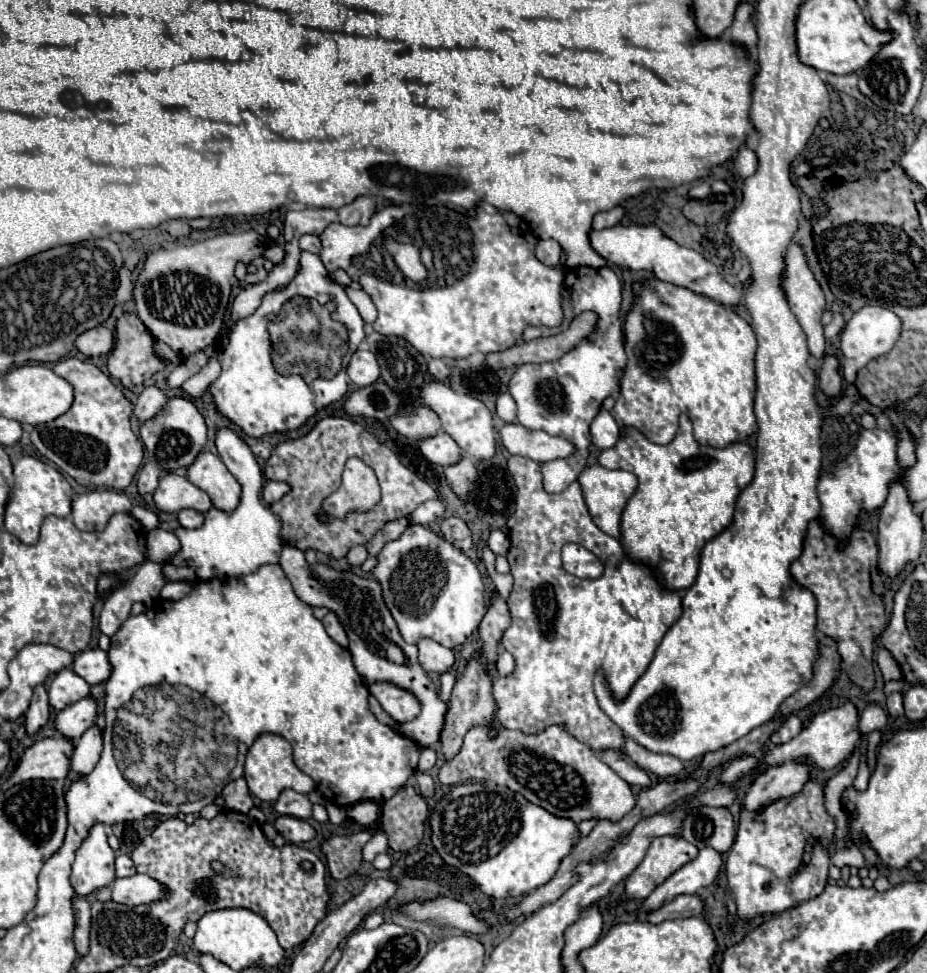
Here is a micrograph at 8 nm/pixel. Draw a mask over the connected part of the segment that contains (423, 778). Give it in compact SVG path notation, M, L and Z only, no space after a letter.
M417 772L417 784L419 784L419 792L423 796L431 796L433 794L433 780L429 774L423 774L423 772Z

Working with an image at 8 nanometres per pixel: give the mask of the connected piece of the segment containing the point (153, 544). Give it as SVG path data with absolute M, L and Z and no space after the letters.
M157 528L147 536L147 558L153 562L167 562L179 552L179 540L173 532Z

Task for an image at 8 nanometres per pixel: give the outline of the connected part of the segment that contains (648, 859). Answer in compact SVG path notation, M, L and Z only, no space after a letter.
M663 836L655 838L643 862L627 876L625 894L629 900L645 900L659 884L663 884L675 870L691 862L697 848L683 838Z

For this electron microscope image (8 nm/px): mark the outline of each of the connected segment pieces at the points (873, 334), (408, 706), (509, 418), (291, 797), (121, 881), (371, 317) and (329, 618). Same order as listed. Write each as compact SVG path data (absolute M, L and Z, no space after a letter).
M863 306L853 314L841 332L841 352L843 352L843 378L847 384L855 382L857 370L861 370L869 360L887 354L901 332L901 320L891 310L881 306Z
M375 682L369 686L369 692L379 700L383 710L395 722L413 720L421 712L421 704L419 704L417 696L391 682Z
M501 394L497 398L497 416L503 422L515 422L517 420L517 406L515 406L515 400L511 398L511 394Z
M283 790L279 800L273 804L273 808L279 816L293 816L293 818L301 818L301 820L311 818L311 806L313 804L309 802L309 798L295 790Z
M145 874L117 878L111 888L111 900L119 902L119 904L127 904L127 906L151 904L165 896L167 896L167 892L165 892L163 884L159 884L157 880L153 880Z
M347 288L347 296L349 296L349 300L357 306L359 314L363 316L363 320L365 320L365 324L367 324L367 332L373 332L373 322L375 322L375 318L377 318L377 310L375 310L375 304L371 302L371 298L367 296L367 292Z
M329 612L325 618L323 618L323 626L325 626L325 630L327 630L327 634L339 644L339 646L343 646L343 648L347 648L347 644L349 644L349 640L347 640L347 636L345 636L345 630L341 628L341 624L339 624L339 620L337 620L337 616L333 614L333 612Z

